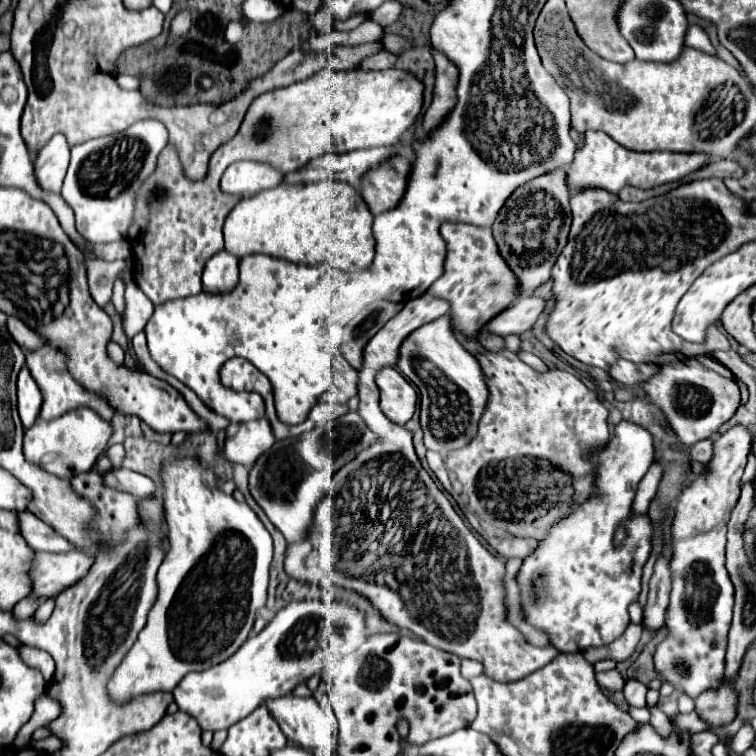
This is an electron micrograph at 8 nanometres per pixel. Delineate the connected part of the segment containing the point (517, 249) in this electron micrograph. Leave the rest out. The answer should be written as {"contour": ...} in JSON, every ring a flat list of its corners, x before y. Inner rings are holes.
{"contour":[[556,169,544,177,538,177,518,187,506,201,506,207,502,207,502,211,498,213,498,219,492,227,494,239,502,257,518,275,522,291,534,291,550,279,554,261,558,259,558,253,562,253,562,249,566,247,570,233,570,197,572,193,566,185,566,171],[510,209,514,211,514,231,506,233,506,219]]}

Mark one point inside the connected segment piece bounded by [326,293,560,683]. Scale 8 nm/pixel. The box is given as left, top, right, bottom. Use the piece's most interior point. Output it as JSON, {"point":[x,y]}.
{"point":[429,574]}

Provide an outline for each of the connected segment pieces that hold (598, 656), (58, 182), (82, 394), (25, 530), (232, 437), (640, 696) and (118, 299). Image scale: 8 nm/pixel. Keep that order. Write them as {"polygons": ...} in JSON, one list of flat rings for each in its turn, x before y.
{"polygons":[[[630,623,622,637,618,637,618,639,612,641,610,645,586,649,586,651,584,651,584,657,586,657,592,665,598,663,598,661,602,661,602,659,624,661,624,659,628,659,628,657,636,651,636,645,638,645,638,641,640,641,640,635,642,635,642,625]],[[62,133,54,135,48,145,42,147,38,159,34,161,38,183,44,189,60,193,66,169,70,163,70,145]],[[46,343,40,349,26,353,26,361,28,361,28,369,30,369,32,377,36,379,38,387,42,391,42,397,44,397,40,417,54,419,54,417,66,413,68,409,76,409,76,407,84,405,84,407,90,407,90,409,98,411,98,415,102,415,104,419,108,419,108,421,112,419,112,415,114,415,112,405,108,405,108,401,102,395,88,391,86,387,78,385,78,381,74,381,74,377,70,377,70,371,68,371,68,355,64,351,60,351,54,345]],[[24,511,20,515,20,529,22,529,22,535,28,541,28,545,36,551,44,551,44,553,76,551,76,547,70,545,70,541,66,541,62,535,54,533,54,529,50,525,46,525,38,517,34,517,30,511]],[[266,417,246,421,246,423,232,423,226,429,224,441,224,455,232,463,240,463,252,467,254,461,266,453,276,443,272,427]],[[626,679,624,685,624,697,628,701,628,705,634,707,646,707,646,685,640,683,638,679]],[[116,275,112,303,114,303,114,307,118,309,118,313,122,313,122,311,124,311,124,281,122,281,122,275]]]}

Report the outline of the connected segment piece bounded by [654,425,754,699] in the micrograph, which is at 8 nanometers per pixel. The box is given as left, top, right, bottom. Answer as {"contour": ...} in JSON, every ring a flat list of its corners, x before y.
{"contour":[[736,425,728,429,714,441,714,457,708,463,708,473,700,475,692,481,688,489,682,491,676,505,676,517,672,523,672,593,670,605,666,613,666,627,670,635,658,645,654,653,654,667,664,677,664,681,672,683,676,689,682,689,686,695,696,699,702,691,714,689,724,679,724,655,726,655,726,635,732,621,732,605,734,605,734,587,724,567,724,545,726,545,726,523,730,519,730,511,734,509,740,489,738,481,746,467,750,449,754,443,754,435]]}

